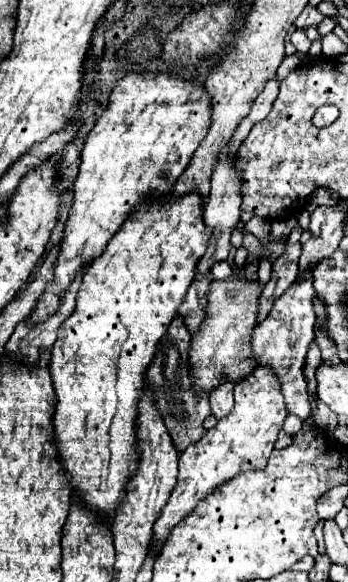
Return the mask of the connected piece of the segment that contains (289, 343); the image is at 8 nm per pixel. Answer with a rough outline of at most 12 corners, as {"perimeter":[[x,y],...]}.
{"perimeter":[[313,271],[253,331],[253,353],[309,417],[303,361],[315,339]]}

